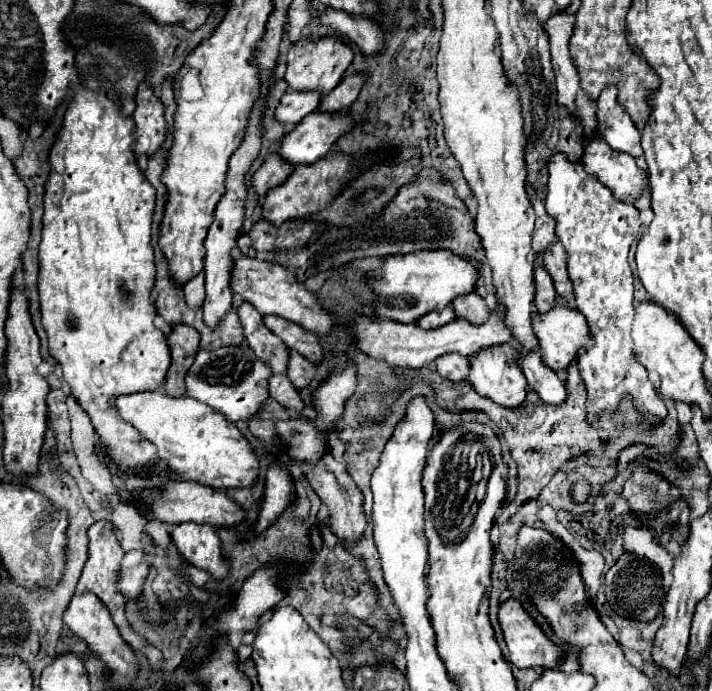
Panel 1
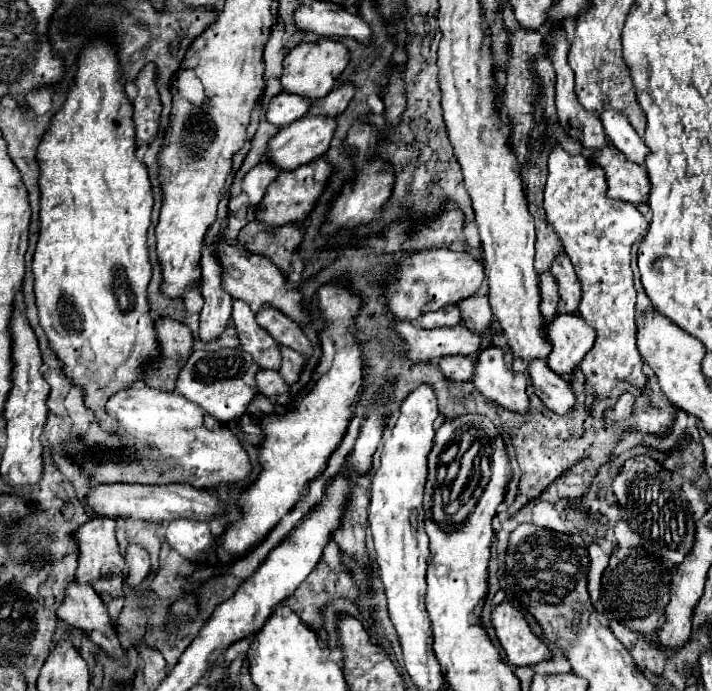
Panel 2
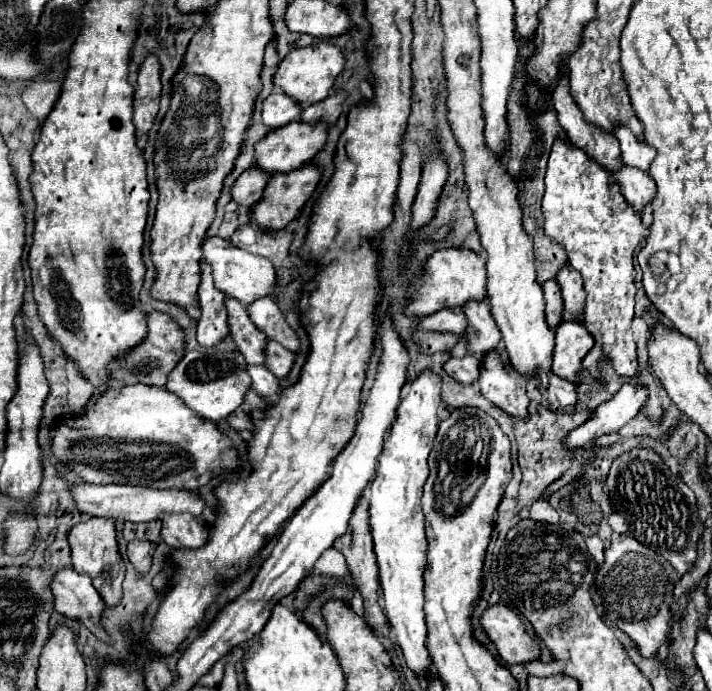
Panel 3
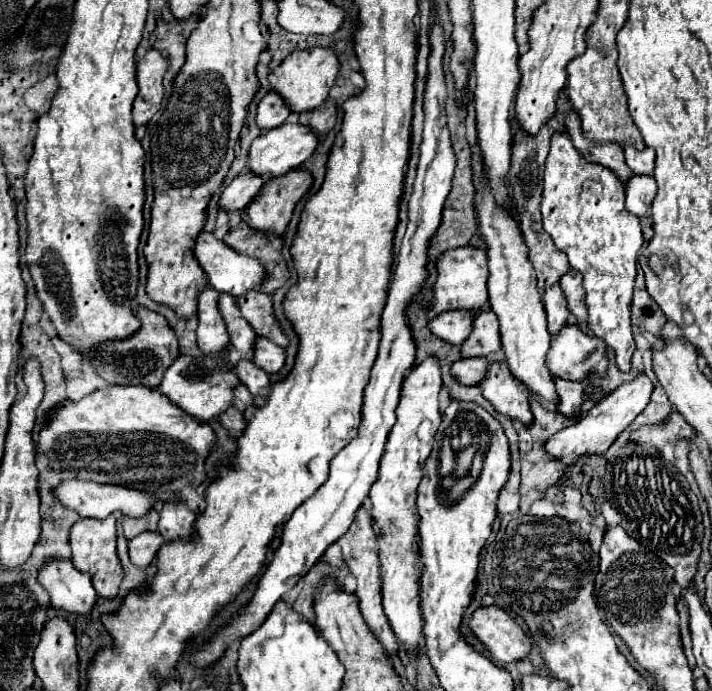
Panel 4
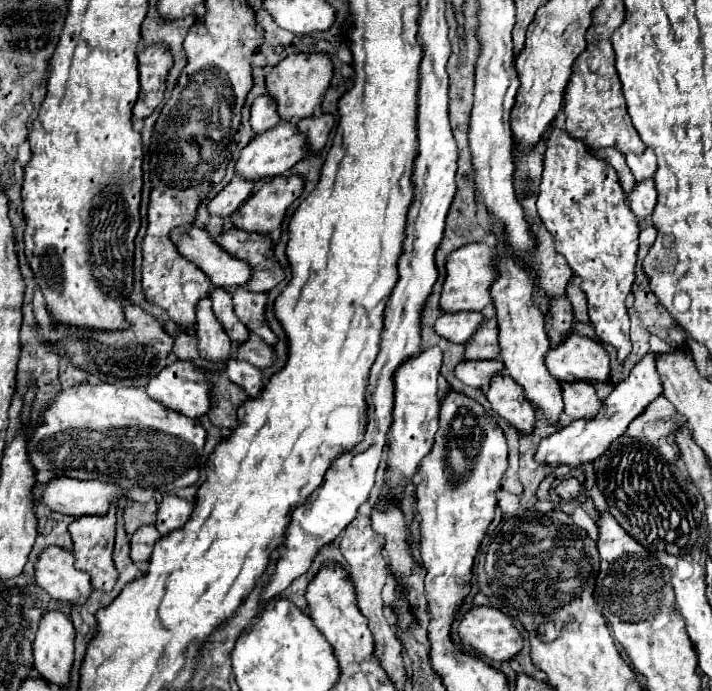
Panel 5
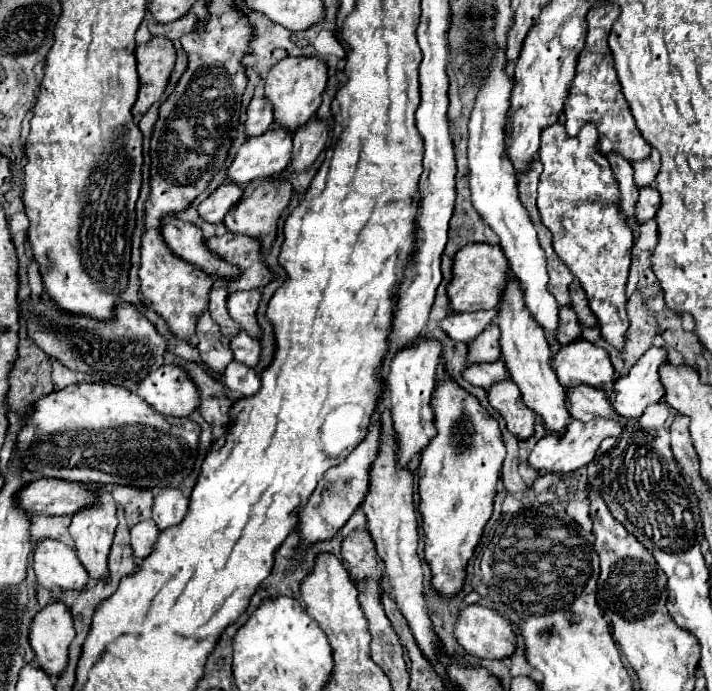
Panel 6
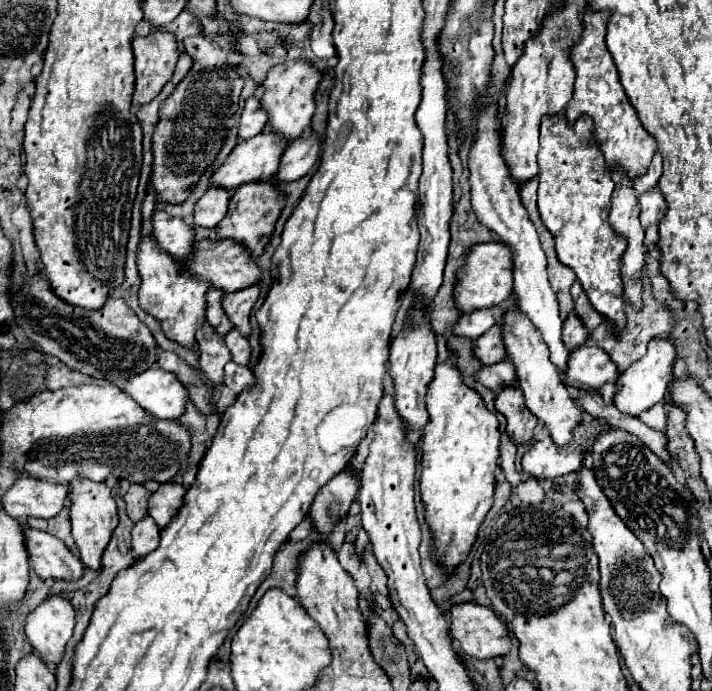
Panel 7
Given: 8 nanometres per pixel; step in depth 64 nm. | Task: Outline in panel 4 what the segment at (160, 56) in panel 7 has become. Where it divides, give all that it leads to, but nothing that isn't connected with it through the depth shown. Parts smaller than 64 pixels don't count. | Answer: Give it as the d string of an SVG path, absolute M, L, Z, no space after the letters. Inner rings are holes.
M148 50L144 58L138 60L136 82L140 90L132 108L134 126L146 126L152 120L152 116L158 112L164 96L162 78L166 70L168 70L168 60L158 50Z

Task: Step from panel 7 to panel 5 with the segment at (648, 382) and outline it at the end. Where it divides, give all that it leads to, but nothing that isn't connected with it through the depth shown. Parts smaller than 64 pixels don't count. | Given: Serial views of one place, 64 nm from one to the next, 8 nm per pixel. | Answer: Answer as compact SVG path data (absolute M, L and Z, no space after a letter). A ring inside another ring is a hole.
M648 354L642 358L640 364L636 364L636 368L630 372L630 376L626 380L622 380L620 384L614 386L614 390L604 400L604 404L596 416L574 420L568 426L554 432L552 436L544 438L538 446L536 460L546 462L546 464L570 464L570 466L578 466L578 464L596 460L598 456L602 456L606 452L606 448L616 438L620 438L626 432L628 424L634 418L638 418L658 394L662 394L662 384L660 384L660 376L656 372L656 354Z

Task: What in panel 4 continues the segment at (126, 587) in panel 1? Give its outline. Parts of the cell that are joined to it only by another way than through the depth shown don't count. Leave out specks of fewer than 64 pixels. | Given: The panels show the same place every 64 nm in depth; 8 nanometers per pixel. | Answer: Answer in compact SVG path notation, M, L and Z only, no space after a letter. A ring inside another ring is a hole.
M144 532L136 538L132 538L128 544L128 554L130 554L132 564L138 568L148 566L154 560L154 556L162 544L164 544L164 540L152 532Z

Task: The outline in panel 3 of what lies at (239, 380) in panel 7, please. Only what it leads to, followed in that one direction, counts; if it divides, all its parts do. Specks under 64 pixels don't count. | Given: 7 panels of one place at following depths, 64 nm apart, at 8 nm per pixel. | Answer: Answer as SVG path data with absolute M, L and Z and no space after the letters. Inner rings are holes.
M250 366L248 372L252 378L252 390L256 390L260 396L272 398L282 392L280 380L266 366Z

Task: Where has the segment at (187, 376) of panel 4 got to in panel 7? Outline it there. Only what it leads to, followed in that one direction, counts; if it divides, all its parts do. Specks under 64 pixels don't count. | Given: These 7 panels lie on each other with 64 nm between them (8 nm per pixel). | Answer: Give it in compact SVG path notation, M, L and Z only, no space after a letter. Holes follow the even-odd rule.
M158 366L130 378L124 384L124 392L162 420L180 418L190 402L186 386L172 372L164 372Z

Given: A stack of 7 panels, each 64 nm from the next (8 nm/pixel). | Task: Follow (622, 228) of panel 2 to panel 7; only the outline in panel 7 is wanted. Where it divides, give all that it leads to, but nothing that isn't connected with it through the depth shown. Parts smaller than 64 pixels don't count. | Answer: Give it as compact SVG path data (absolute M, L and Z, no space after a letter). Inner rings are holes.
M562 114L542 120L538 152L538 210L544 226L556 240L558 260L576 272L590 304L608 322L612 322L612 334L618 336L626 326L624 284L620 274L626 238L618 236L608 222L614 182L594 140L592 126L594 122L588 116L582 116L574 126L568 126L566 116Z

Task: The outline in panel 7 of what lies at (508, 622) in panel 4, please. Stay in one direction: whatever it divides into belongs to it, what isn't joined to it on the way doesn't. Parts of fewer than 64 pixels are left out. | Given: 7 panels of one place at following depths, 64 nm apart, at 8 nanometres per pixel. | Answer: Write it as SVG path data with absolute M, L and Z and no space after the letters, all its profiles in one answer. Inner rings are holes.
M476 602L452 606L450 634L460 642L462 652L472 658L506 656L512 648L506 624L490 608Z

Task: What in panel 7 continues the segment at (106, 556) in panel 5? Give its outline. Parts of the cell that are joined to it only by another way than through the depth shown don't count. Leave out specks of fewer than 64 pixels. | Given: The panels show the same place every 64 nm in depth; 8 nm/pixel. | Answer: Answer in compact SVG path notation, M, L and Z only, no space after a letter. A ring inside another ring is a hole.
M76 478L72 484L72 506L70 506L70 518L72 518L72 536L78 546L78 556L90 570L100 570L102 566L102 554L110 542L110 536L114 528L118 526L118 512L116 502L110 494L110 488L104 482L90 482L86 478Z

